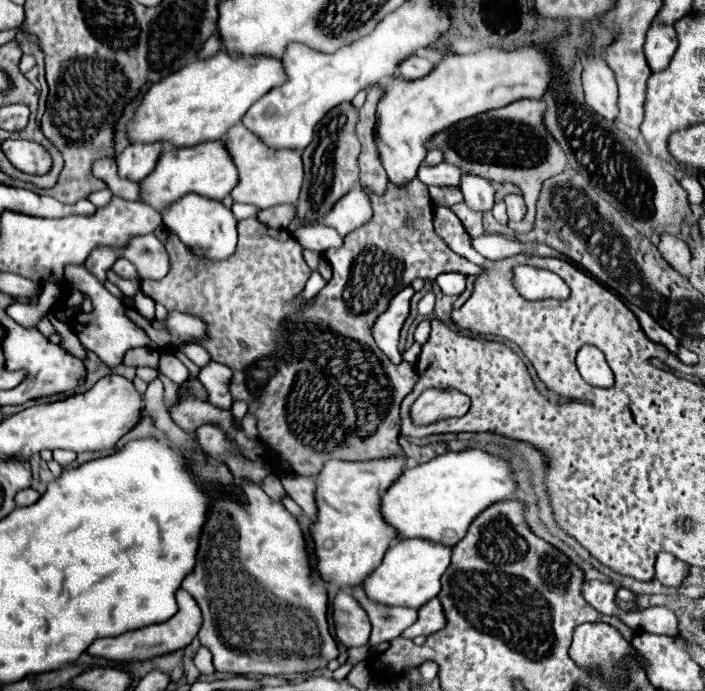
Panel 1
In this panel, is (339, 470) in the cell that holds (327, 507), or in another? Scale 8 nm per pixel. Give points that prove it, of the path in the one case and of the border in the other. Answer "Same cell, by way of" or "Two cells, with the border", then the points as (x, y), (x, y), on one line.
Same cell, by way of (326, 508), (319, 499)

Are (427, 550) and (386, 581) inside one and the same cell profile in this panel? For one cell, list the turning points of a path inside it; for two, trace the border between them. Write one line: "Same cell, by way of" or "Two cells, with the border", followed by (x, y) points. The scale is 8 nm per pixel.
Same cell, by way of (398, 570)

